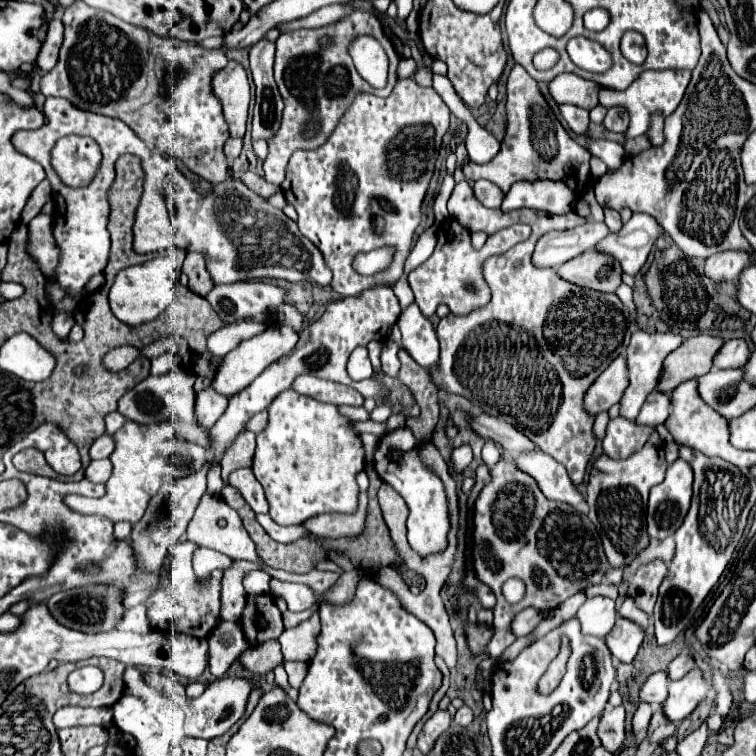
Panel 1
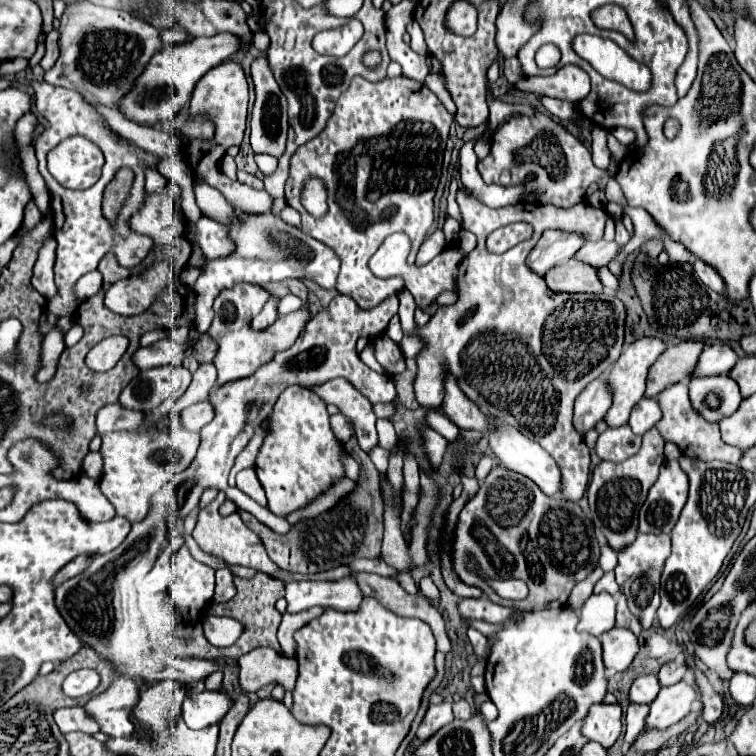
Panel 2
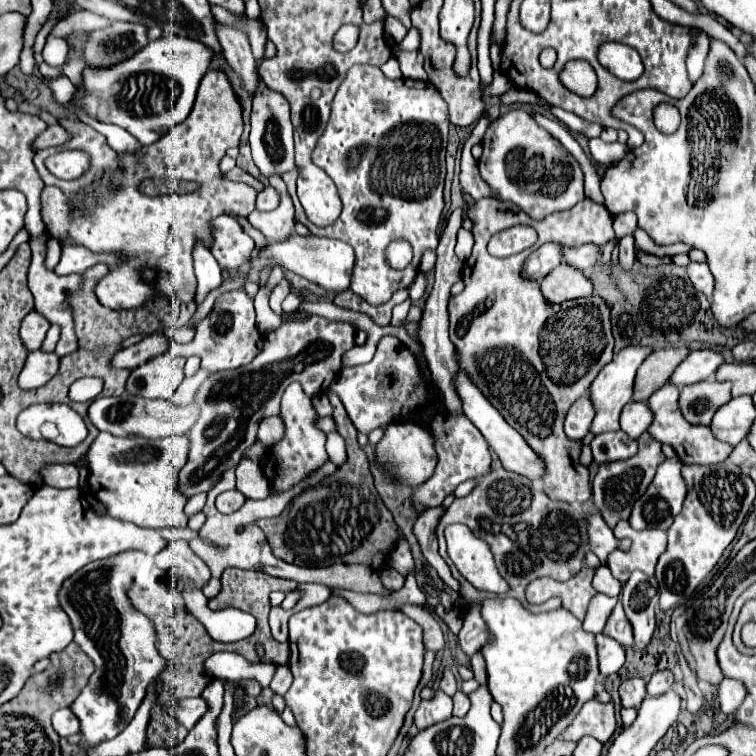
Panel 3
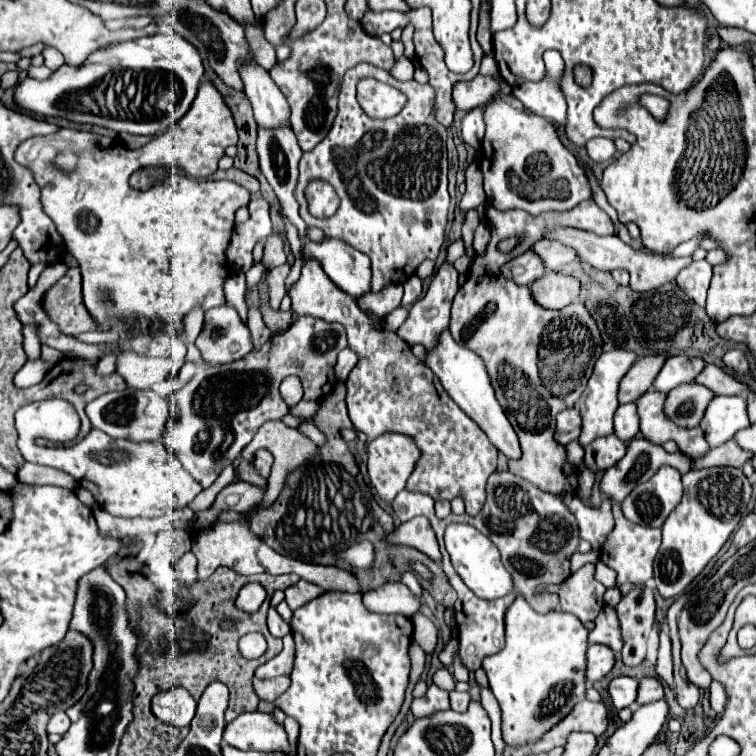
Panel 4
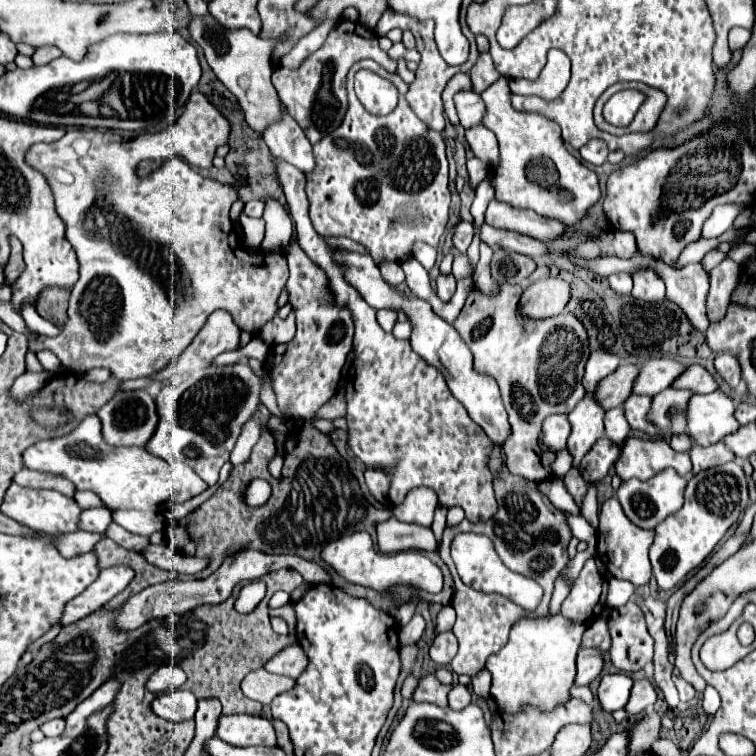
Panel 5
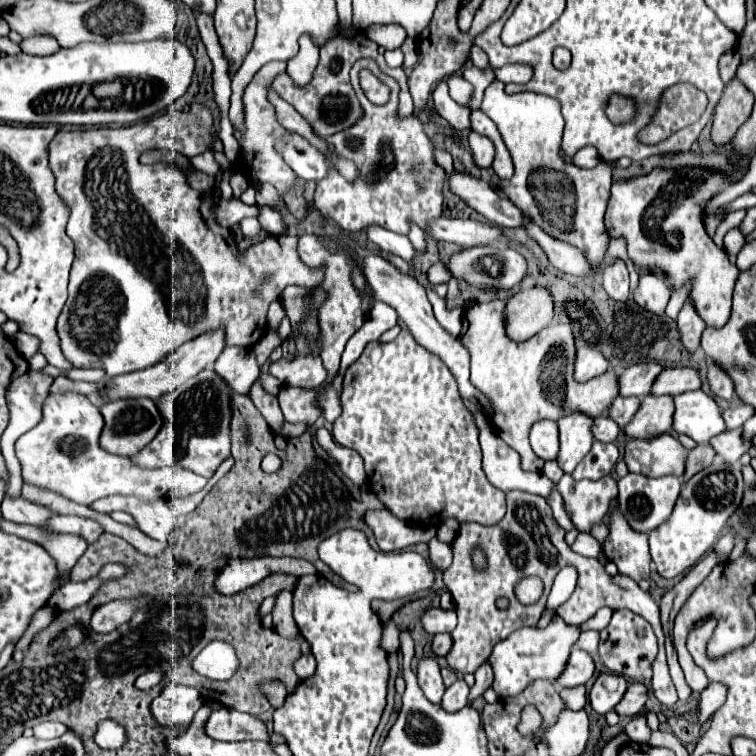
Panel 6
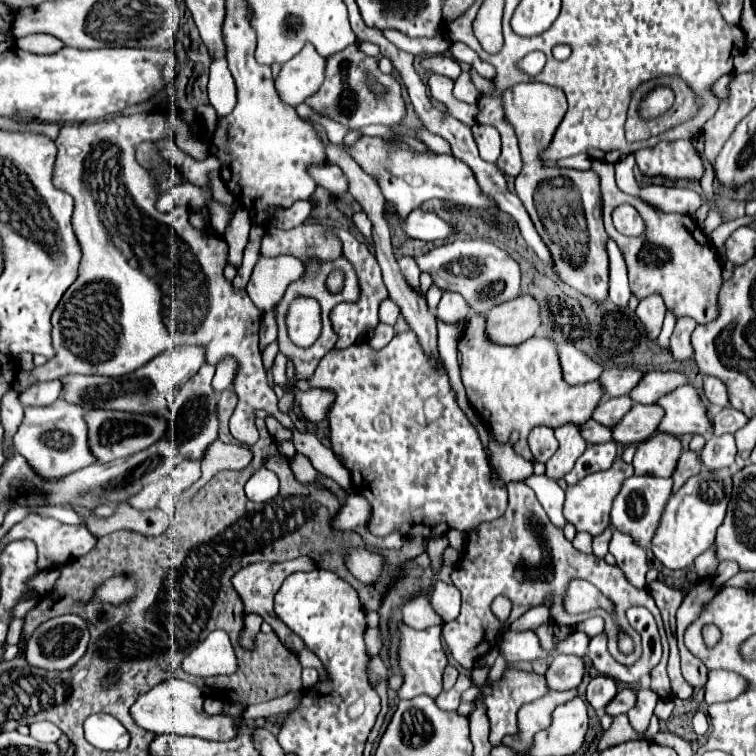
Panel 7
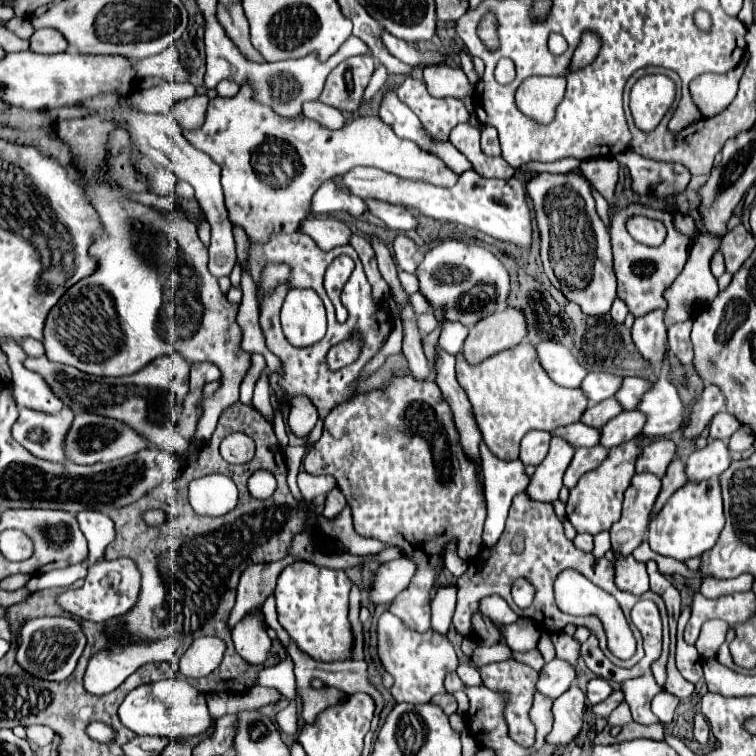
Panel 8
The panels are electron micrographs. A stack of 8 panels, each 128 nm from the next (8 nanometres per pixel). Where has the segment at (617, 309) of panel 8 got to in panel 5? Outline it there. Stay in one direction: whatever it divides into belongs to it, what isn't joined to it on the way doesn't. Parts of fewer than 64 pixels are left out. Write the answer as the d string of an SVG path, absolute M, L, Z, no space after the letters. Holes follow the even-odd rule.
M628 272L612 274L612 276L608 276L608 282L620 294L630 294L630 290L632 290L632 276Z

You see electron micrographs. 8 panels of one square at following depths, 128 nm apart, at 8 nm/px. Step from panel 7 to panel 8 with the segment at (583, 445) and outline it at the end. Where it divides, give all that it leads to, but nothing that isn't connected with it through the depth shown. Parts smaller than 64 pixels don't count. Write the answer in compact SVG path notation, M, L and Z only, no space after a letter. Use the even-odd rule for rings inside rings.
M552 438L550 442L550 452L544 458L542 464L538 464L530 488L526 488L528 496L540 502L552 502L558 498L558 492L562 488L562 476L568 470L572 456L576 448L566 442L564 438Z

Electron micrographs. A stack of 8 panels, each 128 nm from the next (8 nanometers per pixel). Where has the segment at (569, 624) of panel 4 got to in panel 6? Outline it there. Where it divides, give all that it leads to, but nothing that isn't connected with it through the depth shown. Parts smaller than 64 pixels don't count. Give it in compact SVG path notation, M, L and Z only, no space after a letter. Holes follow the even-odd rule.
M554 616L554 620L546 628L520 628L512 632L506 640L496 644L488 662L494 670L492 688L498 694L498 698L518 696L536 680L556 682L568 664L572 646L576 644L578 636L580 628L568 626L560 616Z

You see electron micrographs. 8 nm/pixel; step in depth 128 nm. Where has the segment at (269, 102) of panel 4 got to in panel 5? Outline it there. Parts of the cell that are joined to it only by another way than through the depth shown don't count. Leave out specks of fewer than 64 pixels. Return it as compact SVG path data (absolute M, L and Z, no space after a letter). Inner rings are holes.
M280 102L280 116L266 126L264 142L268 144L272 156L284 158L302 172L310 172L314 168L312 144L296 124L296 120L288 114L286 106Z

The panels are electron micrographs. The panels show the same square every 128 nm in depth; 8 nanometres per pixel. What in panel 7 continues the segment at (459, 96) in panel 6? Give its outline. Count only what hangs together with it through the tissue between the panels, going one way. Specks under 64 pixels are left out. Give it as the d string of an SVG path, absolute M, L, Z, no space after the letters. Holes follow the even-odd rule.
M432 56L432 58L426 58L422 64L424 64L424 68L428 68L436 74L444 74L450 80L456 80L462 72L460 64L456 60L452 60L450 56Z

